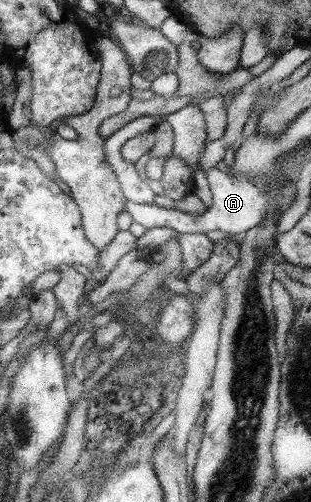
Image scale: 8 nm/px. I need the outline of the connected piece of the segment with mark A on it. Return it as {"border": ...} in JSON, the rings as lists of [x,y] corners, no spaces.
{"border":[[[215,165],[205,169],[204,175],[212,193],[212,203],[206,207],[201,215],[190,215],[190,213],[177,209],[168,209],[156,206],[155,204],[138,204],[124,199],[124,212],[132,216],[133,222],[141,224],[145,229],[150,230],[154,227],[161,227],[165,230],[172,230],[175,234],[187,233],[206,233],[218,230],[220,232],[239,234],[244,233],[262,222],[264,215],[272,209],[285,211],[292,204],[295,187],[292,182],[283,186],[276,193],[263,194],[254,184],[246,178],[232,176],[227,170],[221,172]]]}

